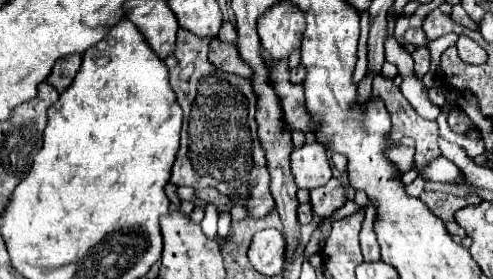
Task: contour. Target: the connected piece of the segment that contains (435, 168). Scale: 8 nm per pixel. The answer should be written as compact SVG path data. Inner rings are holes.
M444 156L434 158L434 160L432 160L430 164L426 164L424 168L418 168L416 162L414 162L414 164L412 164L412 170L416 170L420 178L430 180L430 182L450 182L450 180L458 174L456 164L450 162L450 160L444 158Z

